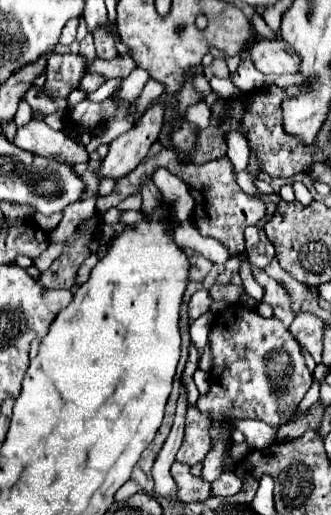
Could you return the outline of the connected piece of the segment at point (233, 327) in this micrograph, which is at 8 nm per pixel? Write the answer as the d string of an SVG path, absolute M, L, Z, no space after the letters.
M230 305L226 307L214 321L212 331L208 335L210 347L212 347L212 357L214 365L210 371L210 389L206 395L200 395L196 401L196 409L204 415L212 417L212 427L210 427L210 443L212 449L208 451L204 459L204 469L202 469L202 479L206 481L216 481L222 473L234 471L236 461L230 455L230 439L228 435L236 429L236 419L258 419L268 423L270 427L278 427L282 423L288 423L304 399L306 391L310 389L314 377L310 369L304 363L304 357L300 353L298 341L290 335L290 331L274 317L264 319L256 313L256 309L248 309L242 305Z

